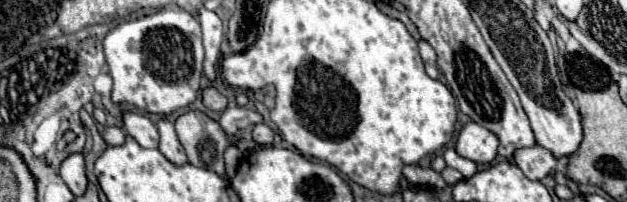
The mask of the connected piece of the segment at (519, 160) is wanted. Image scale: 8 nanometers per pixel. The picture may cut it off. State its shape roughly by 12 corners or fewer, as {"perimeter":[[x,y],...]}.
{"perimeter":[[541,144],[513,152],[531,180],[553,172],[557,158]]}

